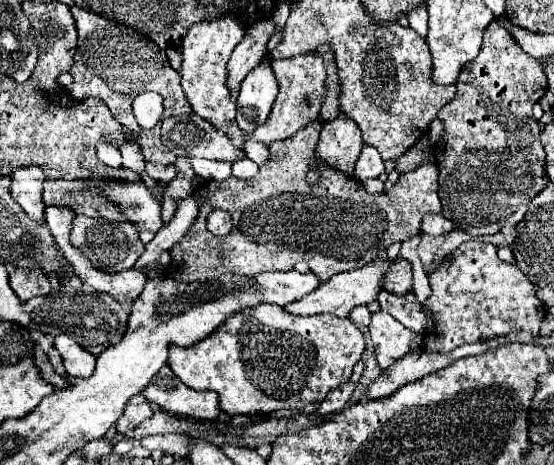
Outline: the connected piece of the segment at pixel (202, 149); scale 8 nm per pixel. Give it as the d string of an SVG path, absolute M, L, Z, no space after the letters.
M180 114L162 120L162 142L176 154L176 156L190 156L190 158L208 158L208 160L226 160L238 162L246 158L246 152L232 144L232 140L218 128L214 128L208 120L202 120L198 114Z

